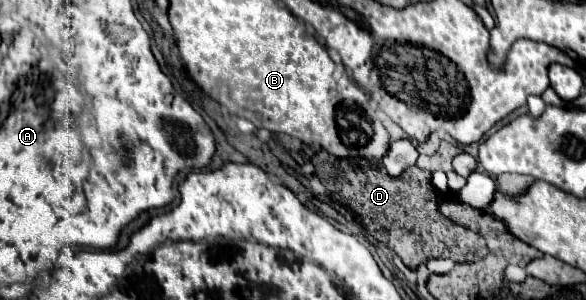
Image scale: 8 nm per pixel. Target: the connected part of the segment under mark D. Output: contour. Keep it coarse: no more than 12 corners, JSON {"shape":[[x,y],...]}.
{"shape":[[311,158],[327,190],[415,270],[477,262],[479,234],[437,210],[429,172]]}

